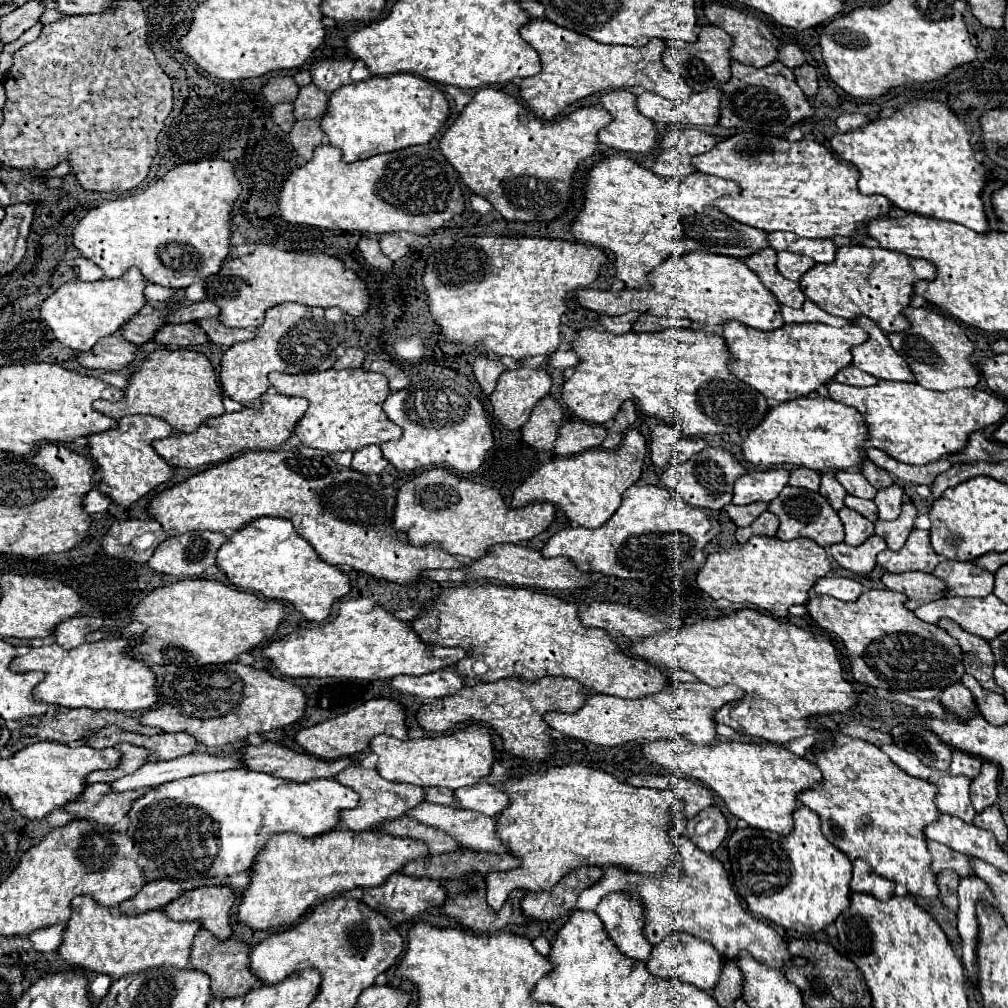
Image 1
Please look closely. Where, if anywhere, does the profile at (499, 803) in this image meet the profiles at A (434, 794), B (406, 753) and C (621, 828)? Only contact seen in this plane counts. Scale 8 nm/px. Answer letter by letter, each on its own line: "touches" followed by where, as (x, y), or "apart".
A: touches (457, 799)
B: touches (468, 785)
C: touches (508, 797)

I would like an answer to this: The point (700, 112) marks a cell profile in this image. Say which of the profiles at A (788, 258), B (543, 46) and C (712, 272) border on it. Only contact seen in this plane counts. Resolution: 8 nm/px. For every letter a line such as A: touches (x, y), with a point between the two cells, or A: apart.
A: apart
B: touches (664, 96)
C: apart

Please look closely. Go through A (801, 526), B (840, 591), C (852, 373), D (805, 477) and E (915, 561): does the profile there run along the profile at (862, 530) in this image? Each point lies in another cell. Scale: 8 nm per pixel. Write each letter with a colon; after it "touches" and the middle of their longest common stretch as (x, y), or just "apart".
A: touches (842, 525)
B: apart
C: apart
D: apart
E: apart

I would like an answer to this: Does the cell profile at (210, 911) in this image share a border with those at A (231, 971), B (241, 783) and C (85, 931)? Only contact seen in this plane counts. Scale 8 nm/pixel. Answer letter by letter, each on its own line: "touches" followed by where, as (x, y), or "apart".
A: touches (215, 935)
B: touches (194, 887)
C: touches (182, 920)

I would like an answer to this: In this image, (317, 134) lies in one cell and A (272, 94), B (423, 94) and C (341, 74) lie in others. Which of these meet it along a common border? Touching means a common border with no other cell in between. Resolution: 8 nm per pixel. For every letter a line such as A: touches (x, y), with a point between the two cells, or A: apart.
A: apart
B: touches (322, 130)
C: apart

